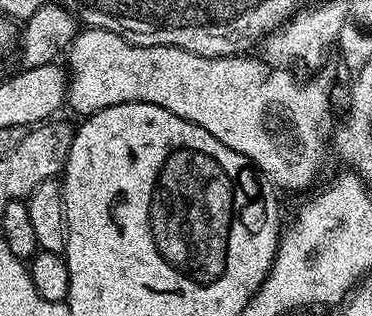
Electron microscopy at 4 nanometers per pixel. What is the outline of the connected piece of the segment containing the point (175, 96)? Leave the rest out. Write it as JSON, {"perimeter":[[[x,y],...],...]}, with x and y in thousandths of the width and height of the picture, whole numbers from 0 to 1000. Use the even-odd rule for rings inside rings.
{"perimeter":[[[231,85],[212,95],[210,108],[199,114],[199,127],[188,136],[183,184],[188,184],[188,199],[183,196],[177,326],[183,339],[191,339],[210,361],[210,370],[253,364],[269,345],[290,345],[301,332],[333,332],[336,326],[430,332],[441,345],[452,345],[452,358],[473,358],[473,370],[495,370],[527,396],[559,408],[559,421],[570,421],[570,434],[581,434],[581,446],[602,446],[602,459],[613,459],[613,472],[634,472],[634,484],[675,503],[718,554],[739,595],[761,598],[758,592],[763,592],[785,604],[812,604],[844,566],[844,538],[852,535],[855,513],[866,503],[866,462],[876,453],[876,399],[887,389],[887,301],[876,291],[874,269],[852,263],[844,250],[828,253],[825,263],[809,263],[806,253],[790,250],[788,231],[780,228],[788,222],[772,218],[758,206],[723,212],[702,184],[661,187],[672,180],[664,180],[659,171],[610,174],[605,187],[573,187],[546,174],[516,174],[508,161],[481,149],[371,149],[363,136],[344,133],[333,117],[266,85]]]}

